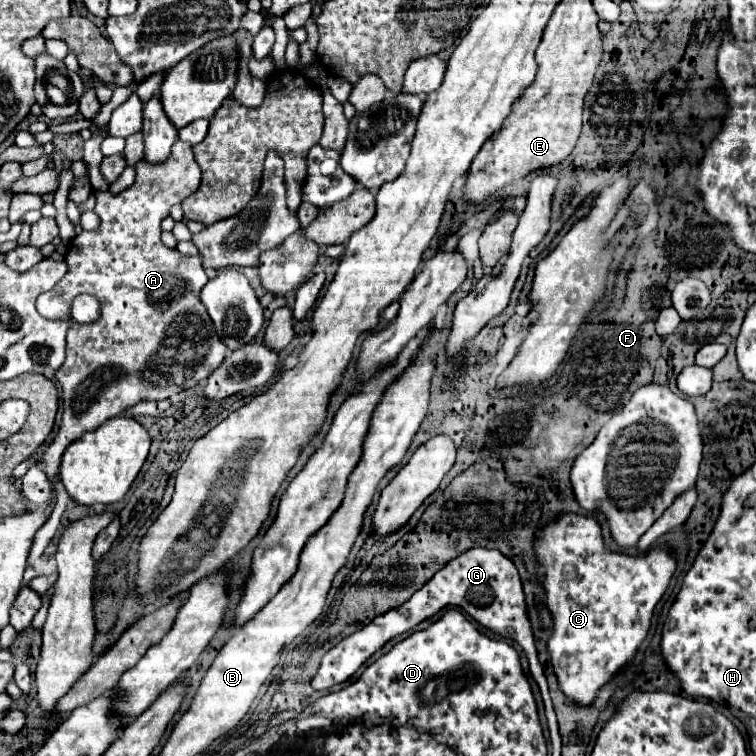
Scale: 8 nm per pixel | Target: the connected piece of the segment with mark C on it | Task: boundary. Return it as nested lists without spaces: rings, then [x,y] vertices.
[[[564,514],[556,522],[544,526],[536,542],[536,556],[540,560],[538,574],[546,588],[546,606],[554,616],[548,654],[552,658],[560,690],[576,704],[592,704],[598,688],[602,688],[612,678],[612,674],[616,674],[634,658],[640,642],[646,638],[654,606],[668,588],[676,562],[666,546],[652,548],[646,556],[624,556],[610,552],[602,542],[598,522],[592,516],[580,514]]]

